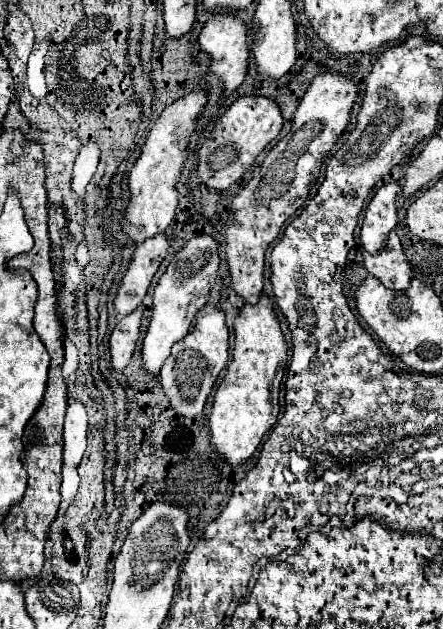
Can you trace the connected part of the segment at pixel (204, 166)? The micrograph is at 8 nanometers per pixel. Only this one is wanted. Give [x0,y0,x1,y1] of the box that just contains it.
[199,96,283,190]

